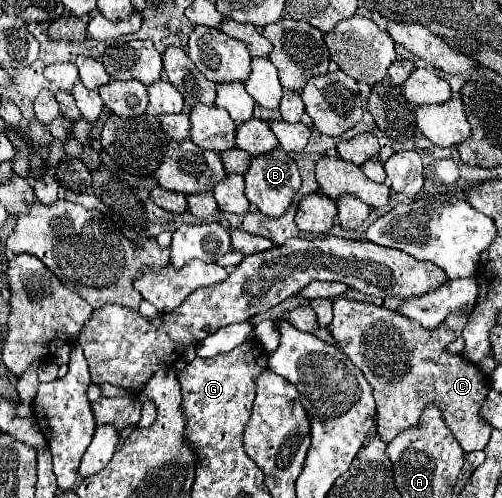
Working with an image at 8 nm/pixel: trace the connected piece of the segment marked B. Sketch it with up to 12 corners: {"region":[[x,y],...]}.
{"region":[[283,148],[251,158],[245,196],[279,218],[301,178]]}

